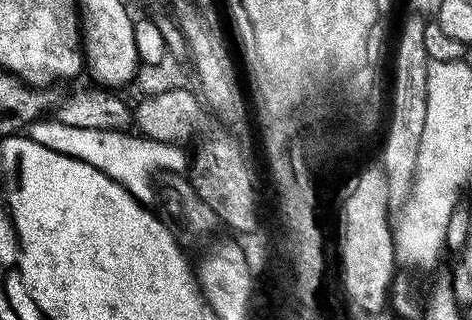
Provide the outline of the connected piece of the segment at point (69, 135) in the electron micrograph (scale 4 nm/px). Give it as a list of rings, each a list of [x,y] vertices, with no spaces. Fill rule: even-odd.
[[[43,117],[31,124],[29,136],[33,142],[39,142],[47,149],[55,150],[65,157],[85,161],[93,165],[105,177],[117,181],[134,199],[144,205],[156,202],[157,187],[151,184],[151,174],[163,170],[163,173],[183,173],[189,167],[189,155],[182,146],[174,143],[159,143],[138,133],[121,131],[102,131],[101,129],[73,129],[64,123],[56,123],[54,118]]]

